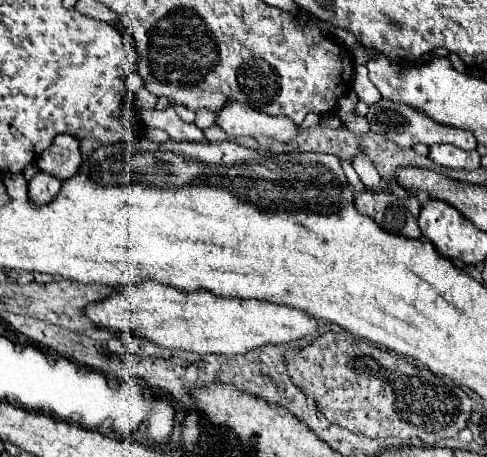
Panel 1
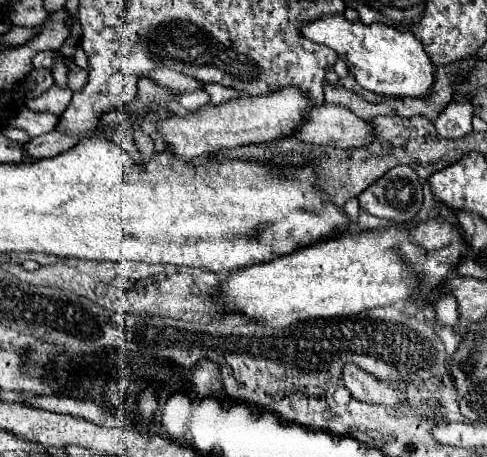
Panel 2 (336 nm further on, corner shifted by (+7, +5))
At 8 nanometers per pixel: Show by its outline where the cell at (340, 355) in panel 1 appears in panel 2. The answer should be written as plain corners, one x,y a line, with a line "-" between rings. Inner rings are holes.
356,364
344,366
342,380
350,390
352,398
366,404
384,404
394,408
398,402
404,400
404,392
400,384
380,380

